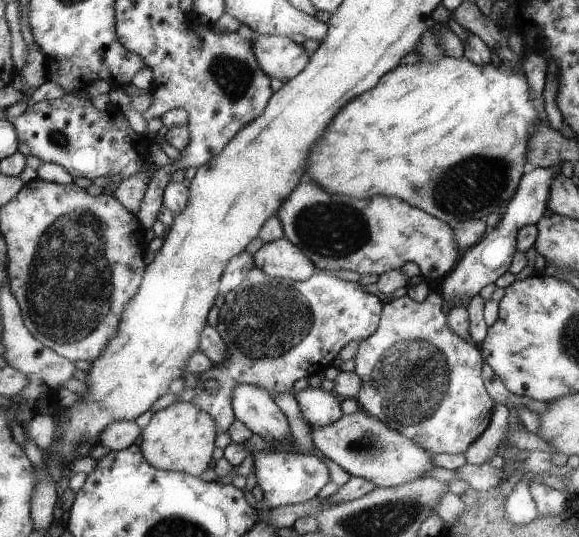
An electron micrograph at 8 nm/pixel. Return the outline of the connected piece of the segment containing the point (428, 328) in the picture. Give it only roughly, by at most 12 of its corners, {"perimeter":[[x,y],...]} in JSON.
{"perimeter":[[439,290],[391,299],[353,357],[366,413],[465,452],[495,401]]}

